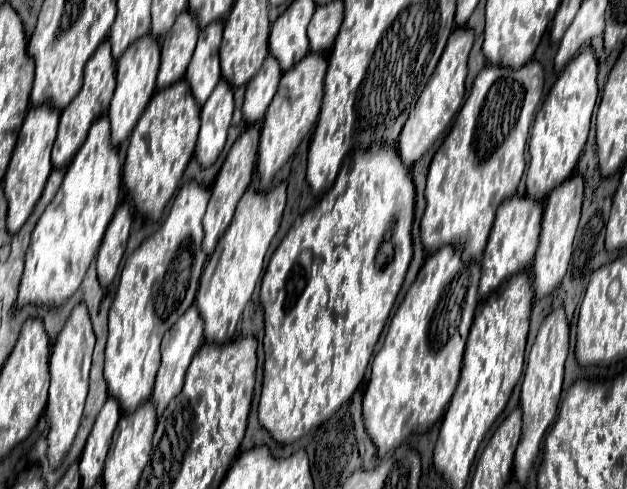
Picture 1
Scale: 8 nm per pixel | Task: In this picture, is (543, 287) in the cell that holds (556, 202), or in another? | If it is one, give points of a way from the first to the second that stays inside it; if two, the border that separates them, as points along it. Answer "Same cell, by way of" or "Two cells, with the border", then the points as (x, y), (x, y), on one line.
Same cell, by way of (557, 225), (550, 279)

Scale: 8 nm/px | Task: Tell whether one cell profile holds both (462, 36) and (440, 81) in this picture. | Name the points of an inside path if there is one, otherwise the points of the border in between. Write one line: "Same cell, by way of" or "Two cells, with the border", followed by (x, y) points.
Same cell, by way of (454, 59), (450, 72)

